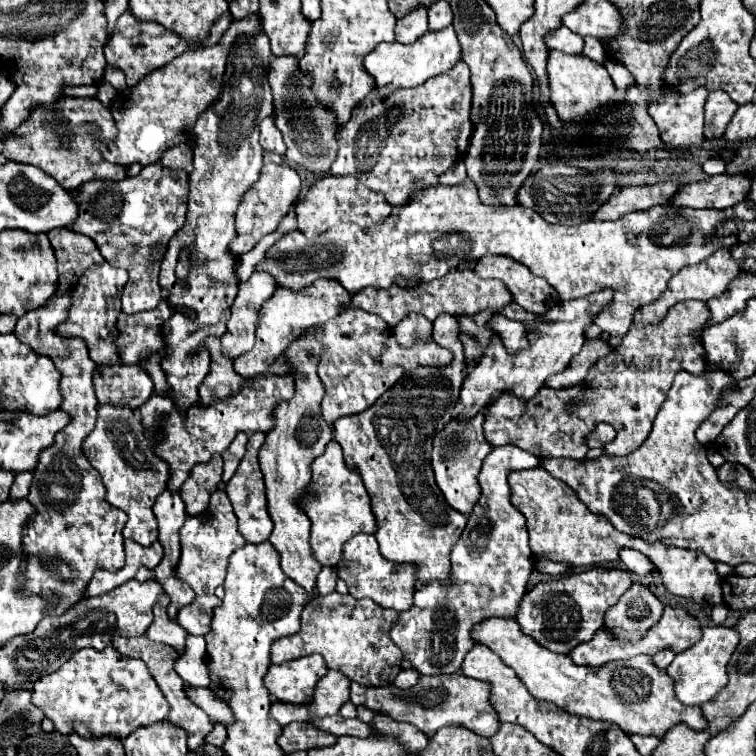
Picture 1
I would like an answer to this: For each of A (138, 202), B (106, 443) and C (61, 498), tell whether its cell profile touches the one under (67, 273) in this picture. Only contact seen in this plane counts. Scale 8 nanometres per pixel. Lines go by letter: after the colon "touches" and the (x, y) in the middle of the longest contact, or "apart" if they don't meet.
A: touches (91, 239)
B: apart
C: touches (61, 294)

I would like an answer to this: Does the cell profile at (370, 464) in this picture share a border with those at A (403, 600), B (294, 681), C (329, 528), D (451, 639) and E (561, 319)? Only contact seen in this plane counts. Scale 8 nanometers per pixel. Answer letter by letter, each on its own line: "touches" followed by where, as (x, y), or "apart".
A: touches (395, 562)
B: apart
C: touches (361, 481)
D: touches (449, 559)
E: touches (461, 384)

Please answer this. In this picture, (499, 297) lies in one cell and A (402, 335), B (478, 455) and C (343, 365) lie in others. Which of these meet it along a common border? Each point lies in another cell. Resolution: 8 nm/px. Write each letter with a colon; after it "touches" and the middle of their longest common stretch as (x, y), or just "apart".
A: touches (416, 312)
B: apart
C: touches (371, 313)

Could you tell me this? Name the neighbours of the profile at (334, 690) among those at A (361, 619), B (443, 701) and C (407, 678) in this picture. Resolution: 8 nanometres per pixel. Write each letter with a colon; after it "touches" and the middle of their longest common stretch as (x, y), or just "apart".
A: touches (342, 672)
B: touches (349, 690)
C: apart

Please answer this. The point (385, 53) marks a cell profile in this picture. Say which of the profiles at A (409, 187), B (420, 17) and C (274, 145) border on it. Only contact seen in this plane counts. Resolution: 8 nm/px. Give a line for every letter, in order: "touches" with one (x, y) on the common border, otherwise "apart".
A: touches (416, 85)
B: touches (413, 42)
C: apart

